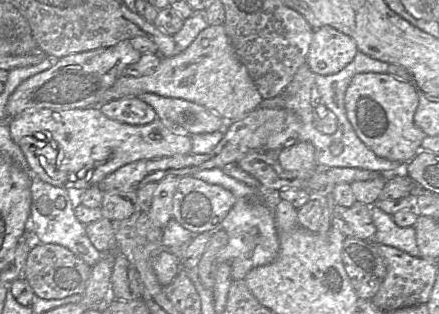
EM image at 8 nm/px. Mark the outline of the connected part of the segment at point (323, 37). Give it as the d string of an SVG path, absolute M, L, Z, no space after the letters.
M325 25L314 29L306 63L316 74L332 75L352 62L358 50L350 36Z

